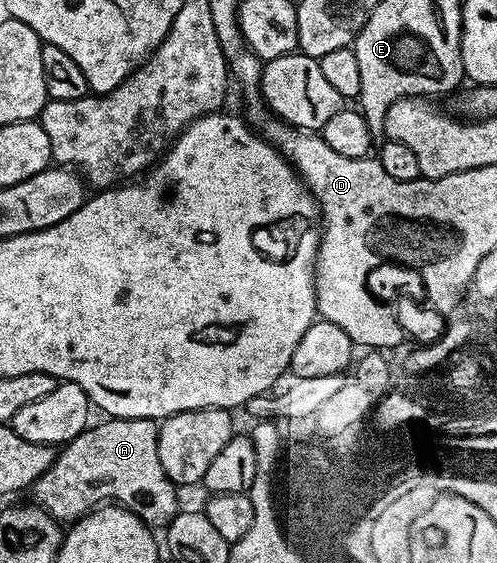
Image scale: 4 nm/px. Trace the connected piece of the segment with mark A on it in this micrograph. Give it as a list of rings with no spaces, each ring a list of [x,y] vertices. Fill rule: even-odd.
[[[113,417],[103,421],[107,422],[88,425],[58,451],[54,464],[39,477],[38,505],[56,522],[74,524],[100,504],[114,500],[124,508],[143,506],[141,517],[148,527],[170,526],[181,503],[175,495],[175,483],[169,480],[165,468],[161,468],[161,456],[157,452],[159,422],[154,418]]]

